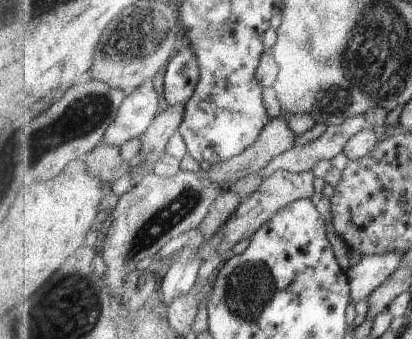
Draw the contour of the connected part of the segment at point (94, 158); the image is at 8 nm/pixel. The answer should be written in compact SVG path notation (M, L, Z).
M101 142L84 156L89 165L89 175L99 177L105 183L114 183L128 170L121 157L121 149Z

